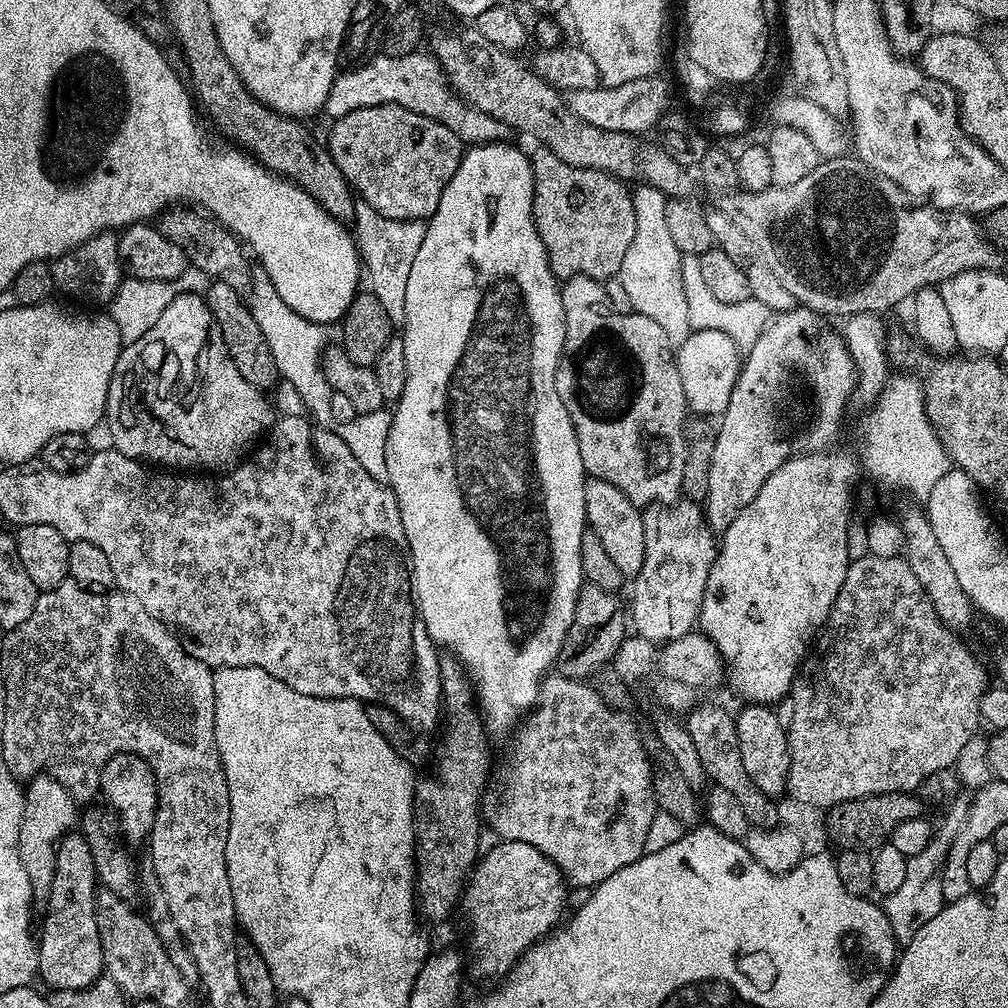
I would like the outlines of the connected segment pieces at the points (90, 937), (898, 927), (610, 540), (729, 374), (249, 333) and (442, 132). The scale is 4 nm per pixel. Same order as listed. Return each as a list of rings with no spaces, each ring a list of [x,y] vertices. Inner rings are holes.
[[[79,831],[67,832],[56,847],[54,862],[54,882],[50,882],[50,894],[46,901],[48,913],[44,916],[44,925],[38,928],[38,976],[49,984],[52,992],[73,992],[90,986],[104,972],[104,955],[102,942],[98,938],[98,922],[96,921],[96,867],[94,854],[90,854],[90,846]]]
[[[965,799],[956,800],[949,806],[944,821],[938,824],[933,831],[928,845],[919,854],[908,857],[906,879],[903,880],[902,886],[898,886],[898,890],[894,890],[894,894],[883,897],[884,913],[886,918],[890,918],[890,926],[901,945],[908,944],[910,938],[914,938],[914,934],[918,934],[918,930],[922,930],[922,926],[926,926],[926,922],[930,922],[930,918],[934,918],[934,914],[938,914],[938,910],[942,910],[945,906],[940,871],[944,868],[948,851],[958,830],[962,830],[962,822],[966,822],[968,805],[969,801]]]
[[[588,478],[584,481],[586,490],[586,524],[594,534],[598,534],[602,547],[626,578],[634,578],[642,570],[642,558],[646,558],[646,516],[630,498],[610,482]]]
[[[693,330],[675,349],[678,374],[682,378],[682,390],[686,390],[686,402],[695,415],[705,418],[719,418],[724,415],[726,406],[730,406],[730,394],[734,390],[734,382],[740,377],[742,367],[742,349],[730,334],[722,334],[722,330]]]
[[[213,280],[206,293],[206,299],[208,309],[212,311],[213,325],[222,334],[234,366],[238,366],[238,374],[242,374],[242,378],[246,378],[250,386],[261,390],[271,389],[278,380],[276,363],[270,354],[270,346],[262,334],[262,329],[258,327],[258,322],[254,322],[254,314],[245,297],[236,292],[234,286],[226,286],[226,282]]]
[[[397,104],[350,110],[331,123],[326,139],[328,153],[363,203],[395,220],[427,221],[438,210],[438,198],[442,198],[446,182],[454,178],[466,151],[454,130]]]

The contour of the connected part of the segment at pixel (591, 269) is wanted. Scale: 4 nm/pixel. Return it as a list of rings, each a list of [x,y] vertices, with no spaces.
[[[540,146],[535,150],[537,152],[533,151],[530,156],[534,178],[532,217],[538,230],[538,238],[542,238],[542,246],[548,255],[548,265],[553,276],[561,281],[572,276],[589,276],[601,282],[615,277],[636,233],[634,202],[629,185],[617,176],[611,176],[609,172],[570,166],[546,147]]]

